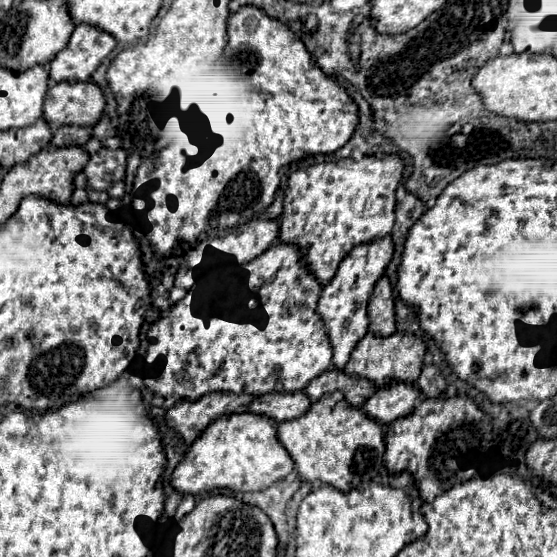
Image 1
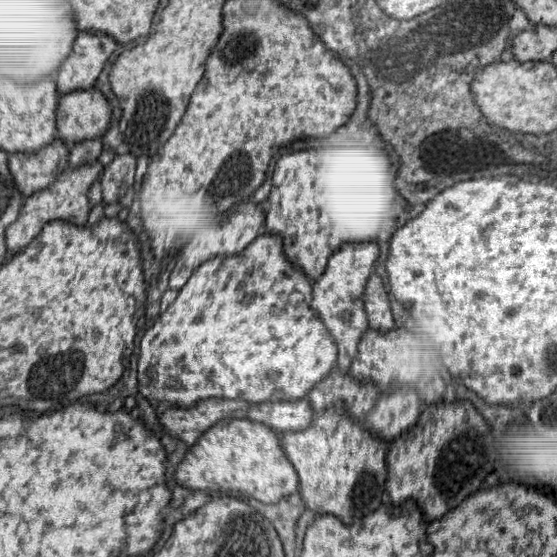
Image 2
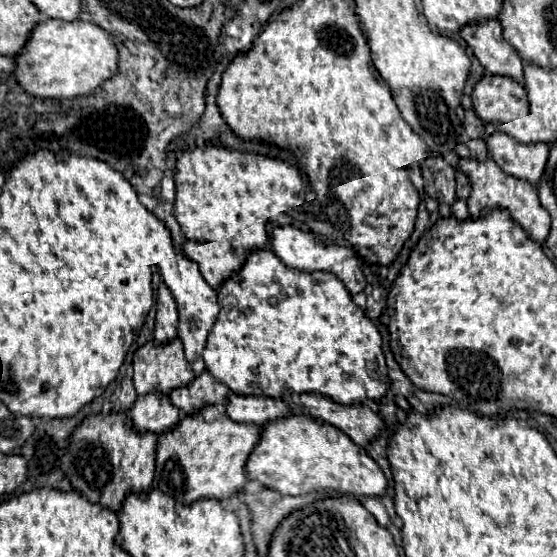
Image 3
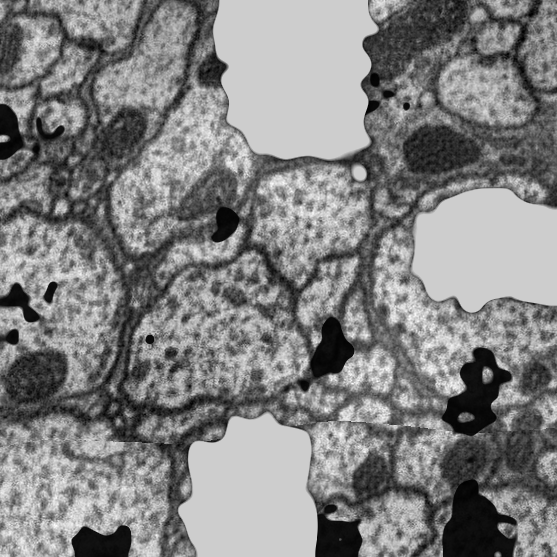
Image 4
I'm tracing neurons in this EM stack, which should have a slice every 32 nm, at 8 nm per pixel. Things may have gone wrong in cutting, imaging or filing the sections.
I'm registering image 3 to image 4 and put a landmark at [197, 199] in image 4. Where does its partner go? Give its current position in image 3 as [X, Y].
[334, 210]

